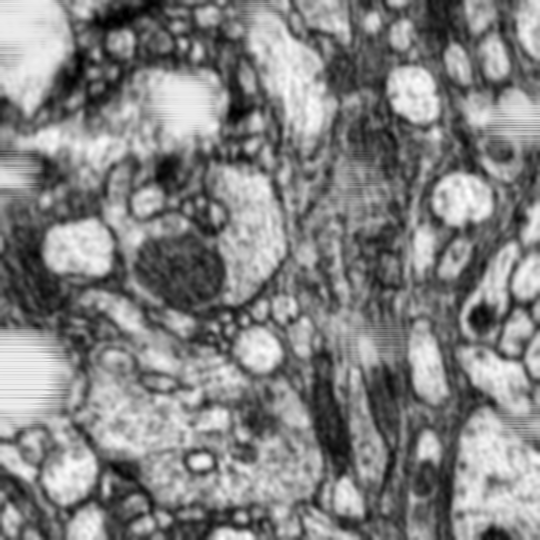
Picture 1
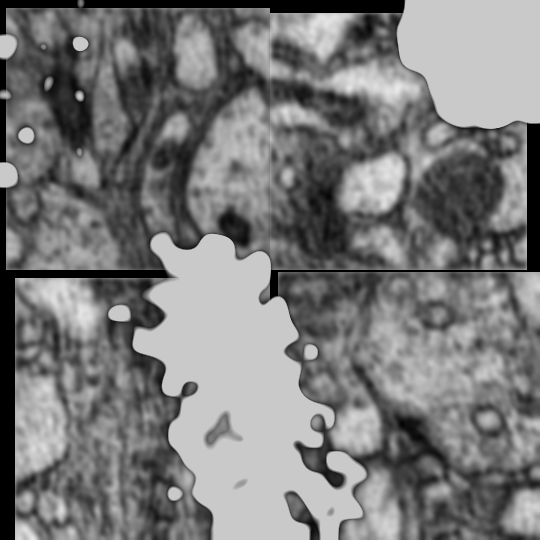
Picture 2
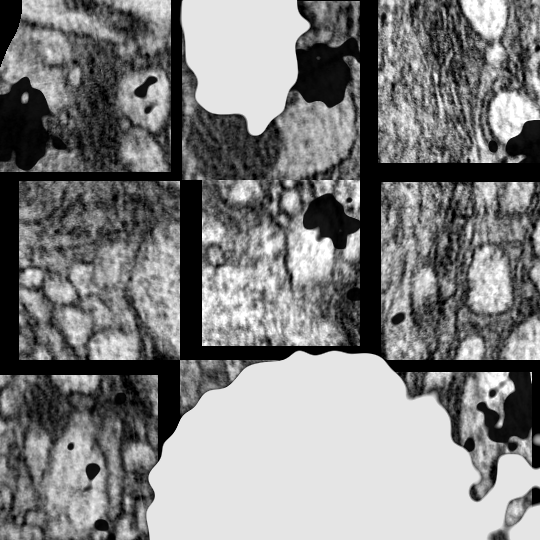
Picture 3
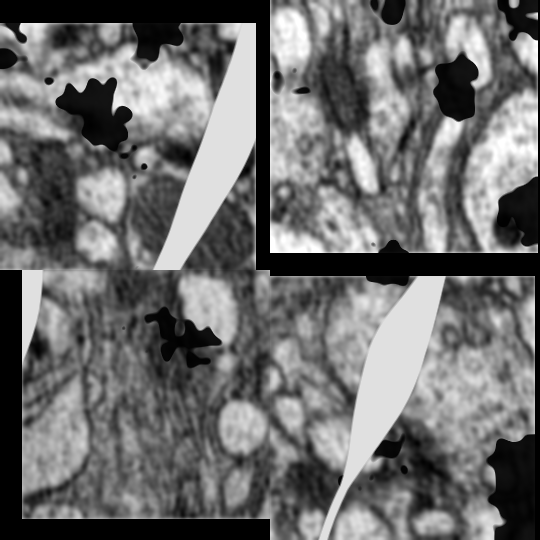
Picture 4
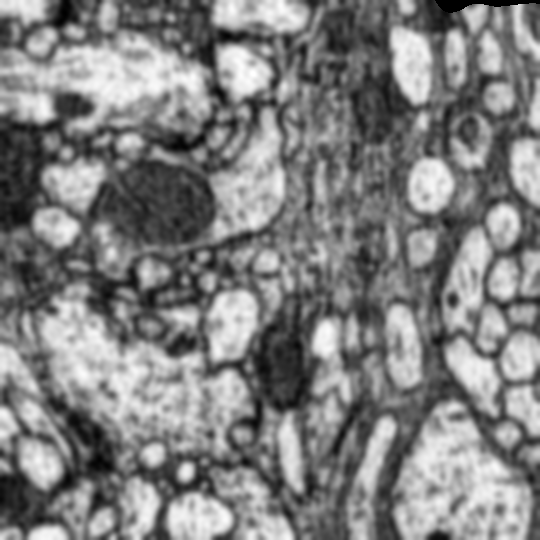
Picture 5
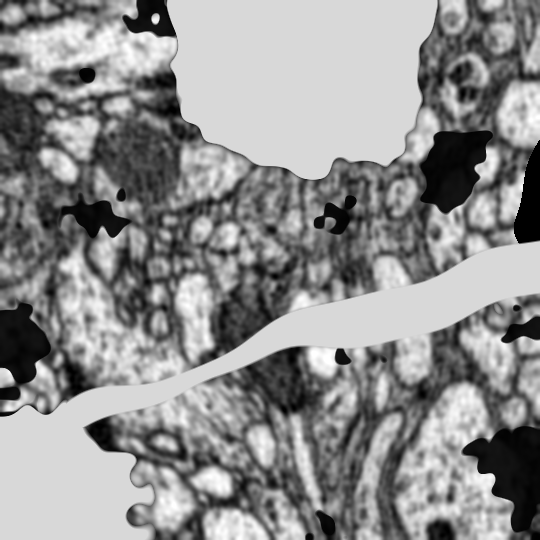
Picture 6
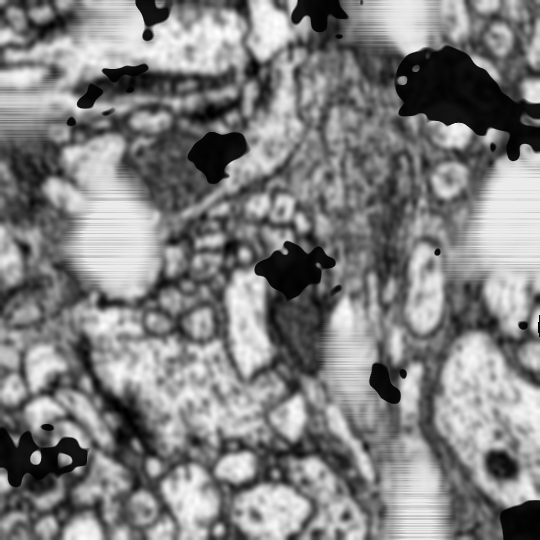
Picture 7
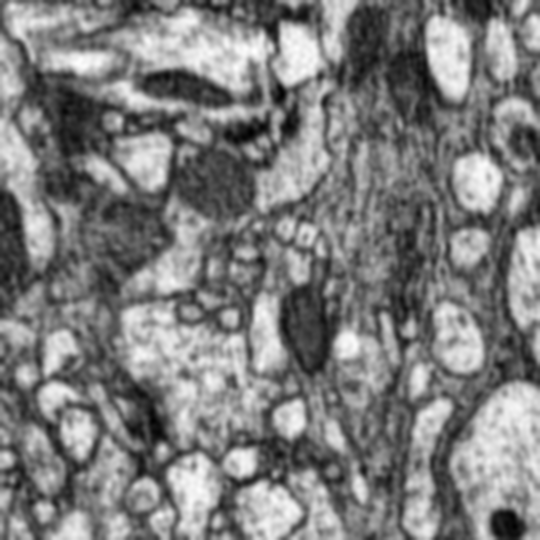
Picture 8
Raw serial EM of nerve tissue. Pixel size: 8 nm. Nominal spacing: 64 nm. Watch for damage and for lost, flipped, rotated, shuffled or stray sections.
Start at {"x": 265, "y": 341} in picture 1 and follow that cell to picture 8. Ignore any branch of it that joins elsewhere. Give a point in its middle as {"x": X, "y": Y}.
{"x": 269, "y": 355}

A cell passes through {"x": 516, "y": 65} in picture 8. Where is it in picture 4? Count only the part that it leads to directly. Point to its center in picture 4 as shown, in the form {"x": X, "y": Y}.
{"x": 269, "y": 287}

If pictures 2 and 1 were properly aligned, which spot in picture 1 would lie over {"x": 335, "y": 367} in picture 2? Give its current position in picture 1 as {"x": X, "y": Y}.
{"x": 53, "y": 426}

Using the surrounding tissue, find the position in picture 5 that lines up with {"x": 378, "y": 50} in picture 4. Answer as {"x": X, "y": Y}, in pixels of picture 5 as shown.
{"x": 329, "y": 324}

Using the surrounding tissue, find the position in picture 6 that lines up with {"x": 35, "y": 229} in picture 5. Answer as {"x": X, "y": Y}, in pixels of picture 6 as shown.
{"x": 45, "y": 169}

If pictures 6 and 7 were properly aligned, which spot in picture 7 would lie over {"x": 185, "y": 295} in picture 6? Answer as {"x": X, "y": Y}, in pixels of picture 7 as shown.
{"x": 238, "y": 284}

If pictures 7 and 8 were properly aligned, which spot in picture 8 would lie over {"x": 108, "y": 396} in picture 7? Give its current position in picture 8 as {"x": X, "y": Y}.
{"x": 124, "y": 381}

